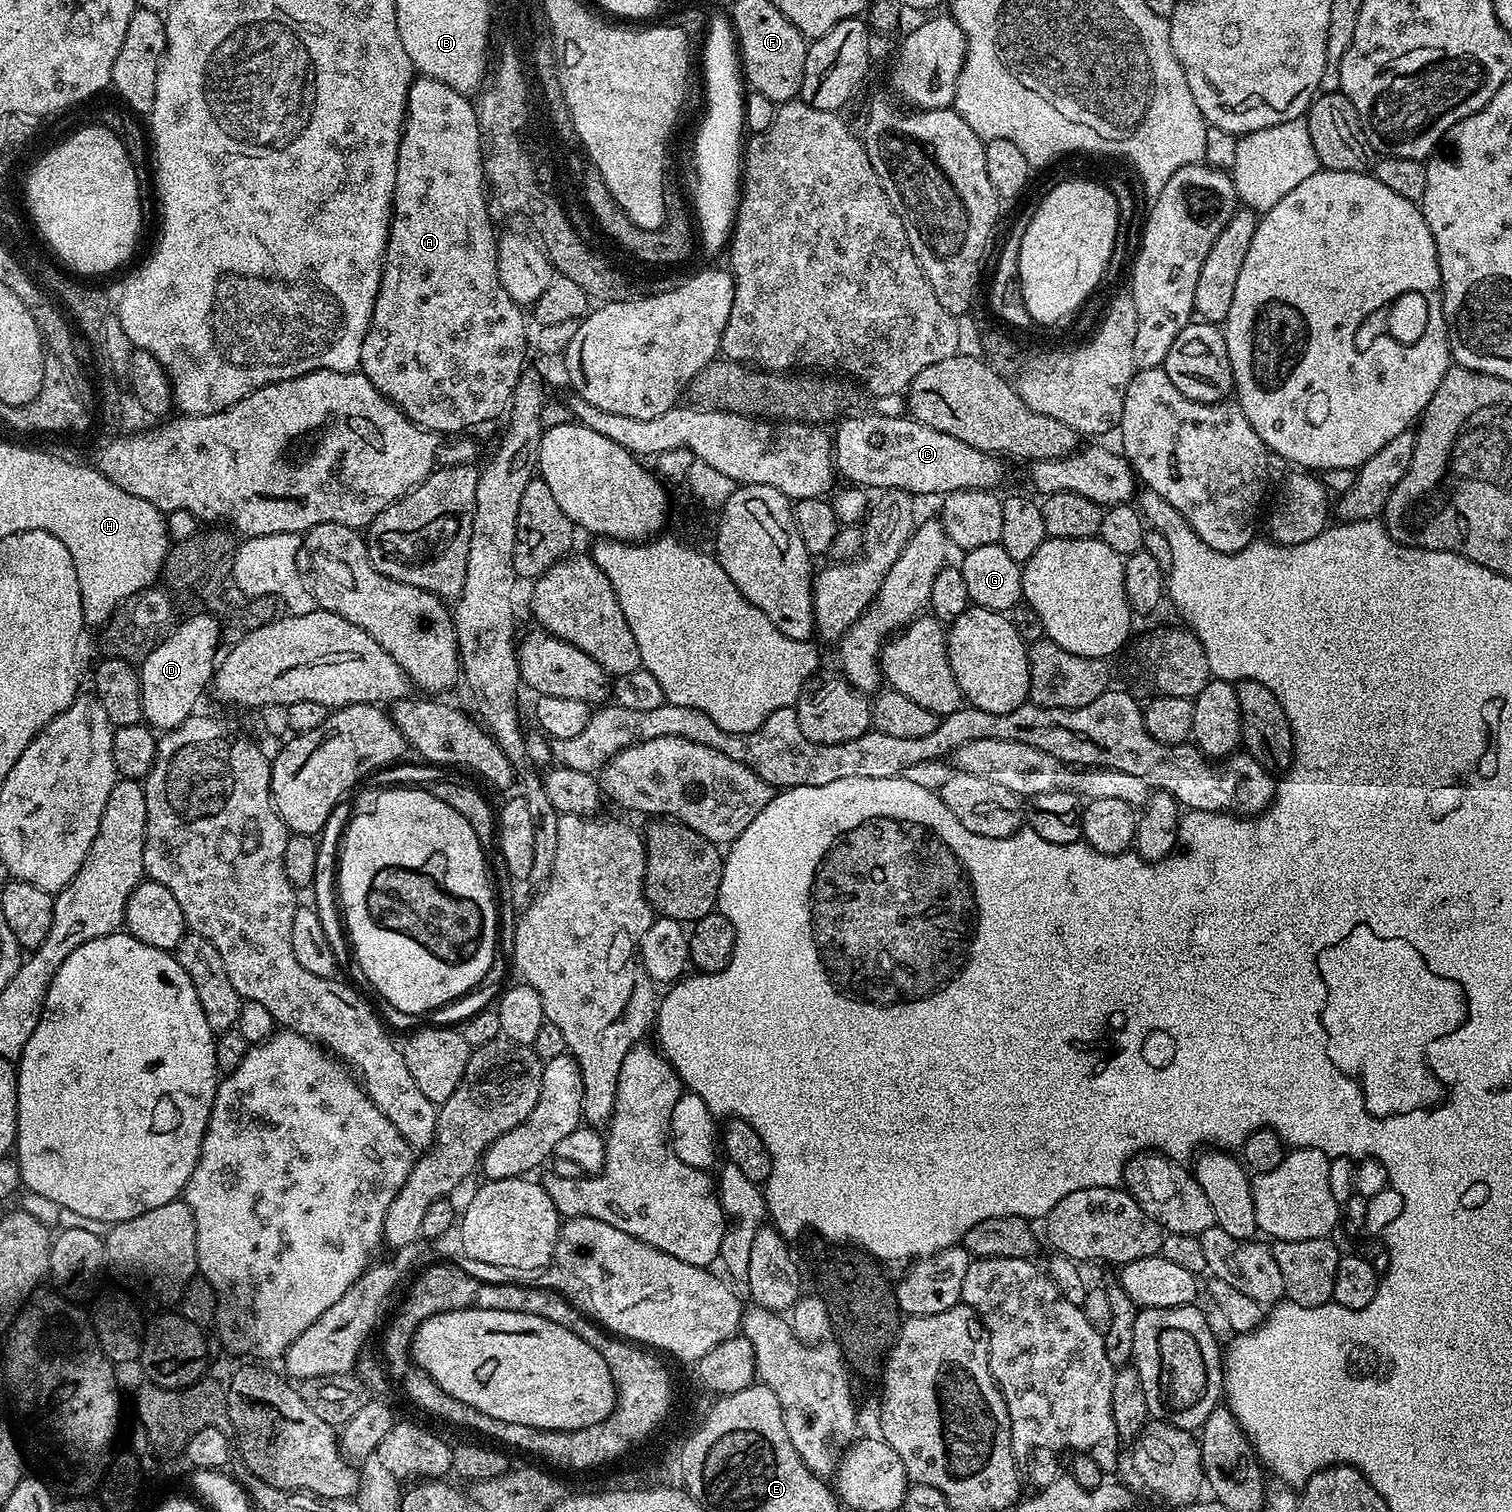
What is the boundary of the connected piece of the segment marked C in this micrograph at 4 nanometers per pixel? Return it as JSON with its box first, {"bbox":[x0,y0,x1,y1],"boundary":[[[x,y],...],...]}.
{"bbox":[834,415,1005,498],"boundary":[[[907,415],[850,416],[835,425],[834,455],[839,475],[853,485],[868,490],[897,488],[921,498],[963,488],[992,490],[1004,480],[1005,461],[999,455],[966,446],[966,442],[958,442],[958,438],[950,438],[950,434],[919,424]]]}

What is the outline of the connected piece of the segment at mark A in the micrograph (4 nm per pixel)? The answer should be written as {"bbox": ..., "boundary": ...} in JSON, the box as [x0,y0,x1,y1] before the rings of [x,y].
{"bbox":[359,75,530,434],"boundary":[[[417,75],[408,91],[408,112],[404,116],[404,132],[400,136],[398,146],[398,170],[394,182],[394,198],[392,199],[392,221],[388,227],[388,241],[384,251],[384,265],[378,298],[374,302],[372,321],[366,330],[366,338],[362,342],[362,358],[359,371],[375,386],[391,404],[396,404],[419,426],[428,432],[443,434],[460,434],[463,428],[472,428],[475,424],[484,424],[487,420],[496,420],[507,413],[512,403],[512,391],[518,378],[526,370],[524,359],[530,352],[530,328],[524,325],[526,312],[521,305],[515,304],[502,290],[502,282],[498,278],[496,265],[496,242],[498,232],[492,229],[492,216],[488,213],[488,200],[484,197],[486,179],[484,173],[484,156],[481,148],[482,133],[477,116],[477,105],[467,95],[450,86],[446,82],[438,82],[438,78]]]}

